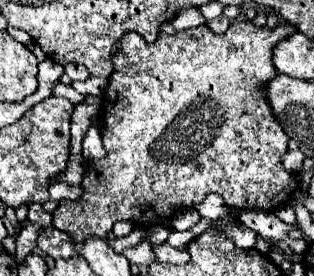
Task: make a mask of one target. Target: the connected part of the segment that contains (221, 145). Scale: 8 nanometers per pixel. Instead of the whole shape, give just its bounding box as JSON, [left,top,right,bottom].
[57,20,297,242]

